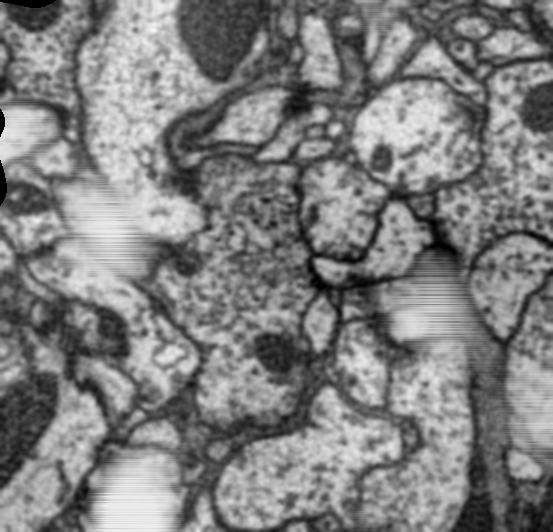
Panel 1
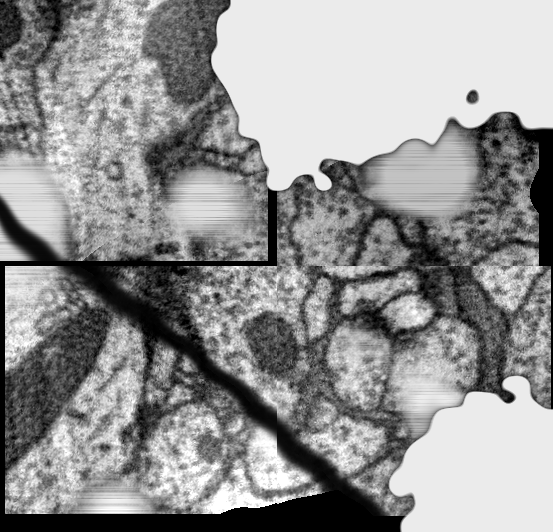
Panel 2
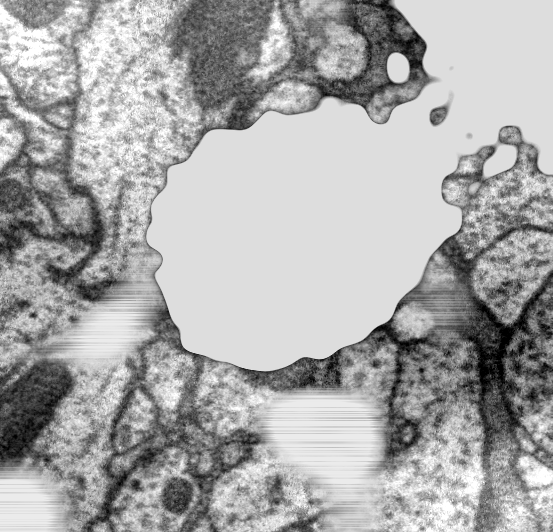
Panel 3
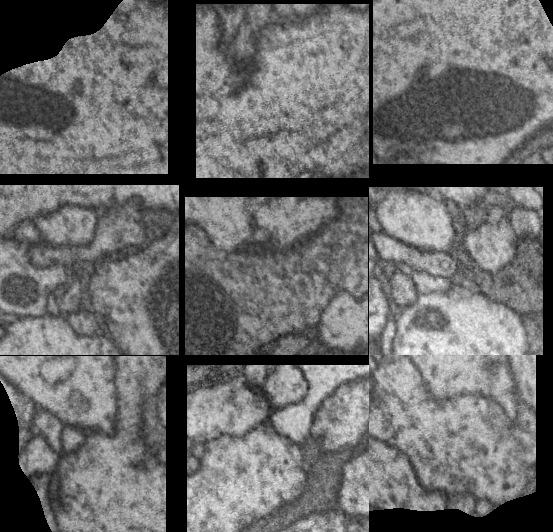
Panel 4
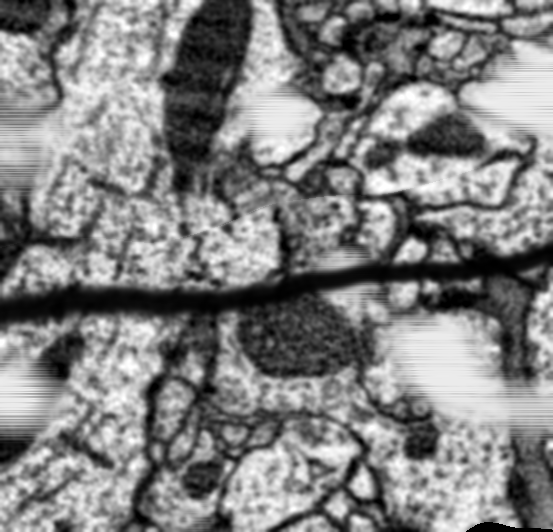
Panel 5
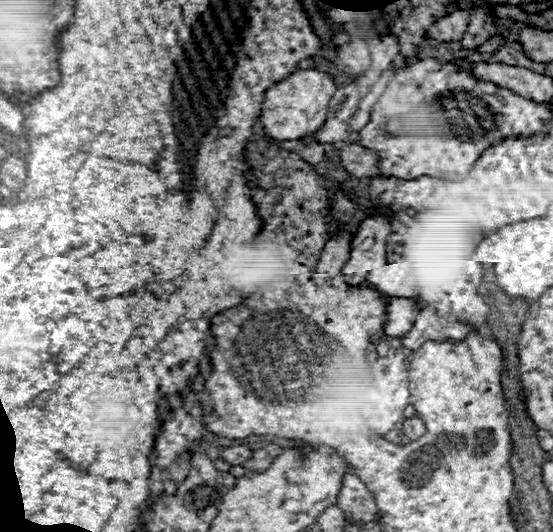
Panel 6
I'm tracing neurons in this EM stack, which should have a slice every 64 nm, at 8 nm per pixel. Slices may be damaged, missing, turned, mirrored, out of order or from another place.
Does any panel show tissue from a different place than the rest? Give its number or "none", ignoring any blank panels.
none

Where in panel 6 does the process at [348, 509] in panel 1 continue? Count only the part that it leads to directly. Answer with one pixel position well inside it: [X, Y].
[255, 517]

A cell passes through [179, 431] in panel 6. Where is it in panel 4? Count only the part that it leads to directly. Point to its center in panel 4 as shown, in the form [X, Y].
[72, 226]

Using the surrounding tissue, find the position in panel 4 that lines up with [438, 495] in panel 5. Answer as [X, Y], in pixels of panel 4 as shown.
[100, 507]

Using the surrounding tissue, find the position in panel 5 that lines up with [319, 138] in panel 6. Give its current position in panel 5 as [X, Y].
[314, 162]

